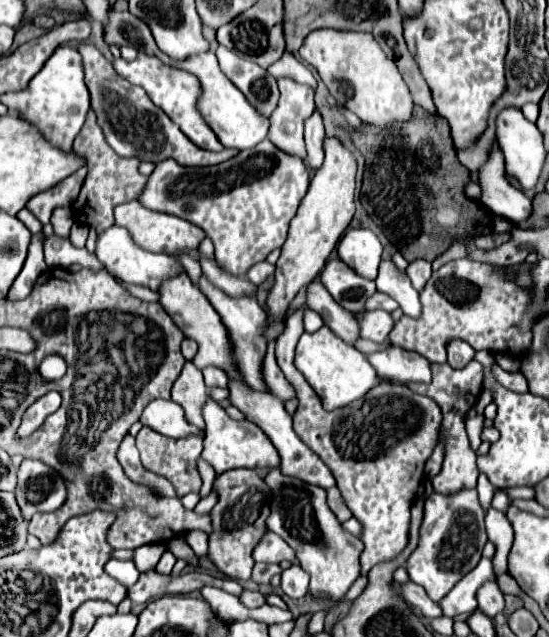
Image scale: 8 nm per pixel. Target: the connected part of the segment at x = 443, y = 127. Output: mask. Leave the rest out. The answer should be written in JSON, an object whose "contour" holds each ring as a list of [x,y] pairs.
{"contour":[[[417,106],[413,112],[413,122],[405,122],[405,126],[391,126],[387,130],[367,124],[361,132],[353,134],[353,144],[365,156],[361,202],[373,222],[381,226],[387,238],[393,240],[395,248],[403,254],[407,262],[433,262],[459,238],[471,238],[493,232],[489,212],[465,194],[465,186],[471,182],[471,174],[457,160],[457,152],[451,140],[451,128],[445,118],[431,116]]]}

